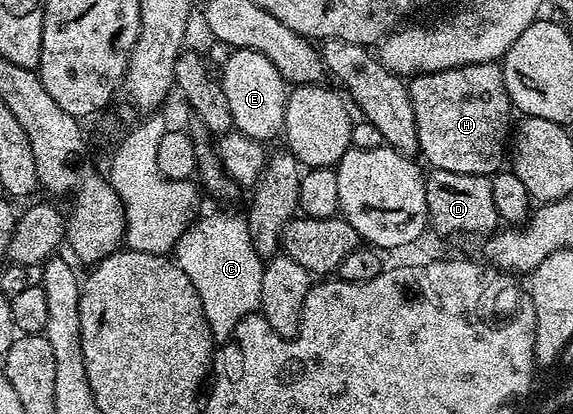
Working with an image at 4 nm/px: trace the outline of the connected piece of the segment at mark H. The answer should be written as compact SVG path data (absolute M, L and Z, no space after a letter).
M482 62L441 72L417 74L410 79L407 91L413 100L413 116L417 116L419 154L431 170L494 176L504 169L503 153L508 153L509 135L513 130L513 107L499 62Z

